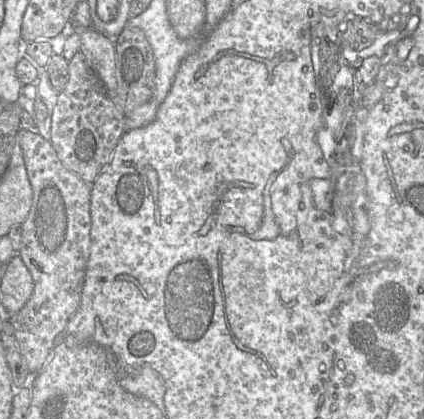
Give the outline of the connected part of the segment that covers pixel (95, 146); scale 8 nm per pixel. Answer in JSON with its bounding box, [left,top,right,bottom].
[51,51,125,184]

